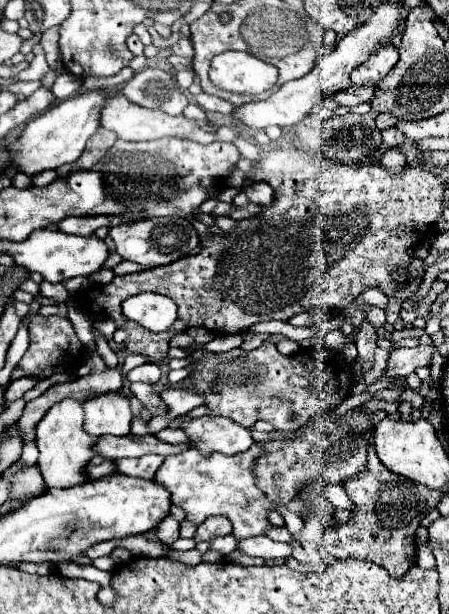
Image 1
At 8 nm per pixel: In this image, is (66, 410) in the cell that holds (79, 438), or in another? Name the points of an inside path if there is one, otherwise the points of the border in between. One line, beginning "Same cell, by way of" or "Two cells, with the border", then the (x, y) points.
Same cell, by way of (73, 424)

